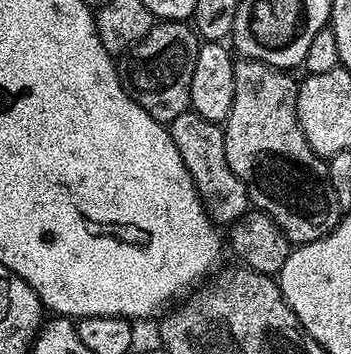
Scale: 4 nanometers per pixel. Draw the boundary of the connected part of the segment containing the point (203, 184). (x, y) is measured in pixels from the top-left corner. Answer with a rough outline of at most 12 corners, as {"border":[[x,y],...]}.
{"border":[[193,111],[170,138],[215,225],[251,208],[223,126]]}

